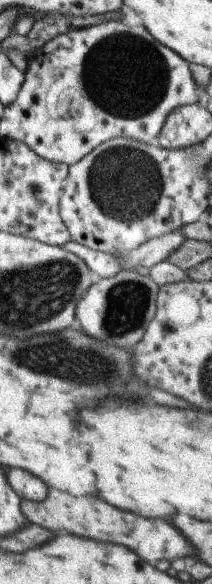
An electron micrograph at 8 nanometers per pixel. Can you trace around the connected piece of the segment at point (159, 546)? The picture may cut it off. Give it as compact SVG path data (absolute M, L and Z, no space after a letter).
M47 488L47 496L43 502L21 500L19 508L21 508L21 514L29 522L33 522L33 524L37 524L49 532L67 532L67 534L73 534L79 538L125 544L129 548L139 550L137 554L145 562L157 562L159 558L165 558L165 560L185 558L193 552L189 542L167 522L141 518L141 516L135 516L129 512L121 512L121 510L109 506L107 502L103 502L95 496L73 496L69 492L59 492L59 490Z

